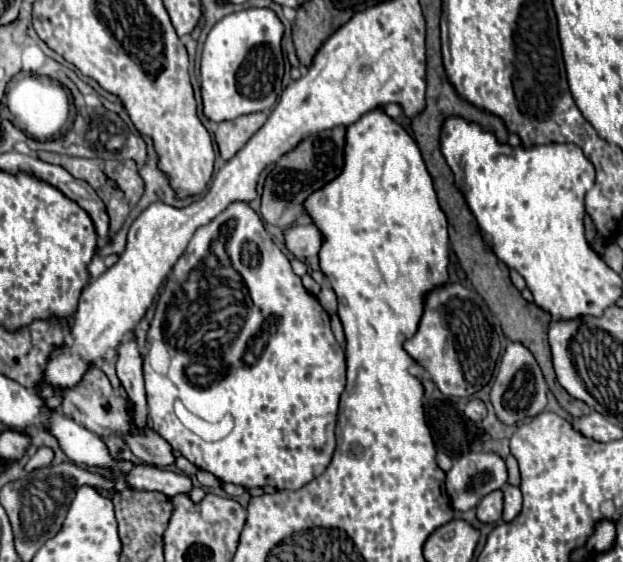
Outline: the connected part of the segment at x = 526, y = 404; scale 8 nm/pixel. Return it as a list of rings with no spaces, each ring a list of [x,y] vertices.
[[[510,343],[502,355],[498,375],[490,391],[490,401],[500,423],[520,425],[516,421],[522,421],[526,417],[536,417],[546,409],[546,393],[548,393],[548,387],[534,355],[522,343]]]

